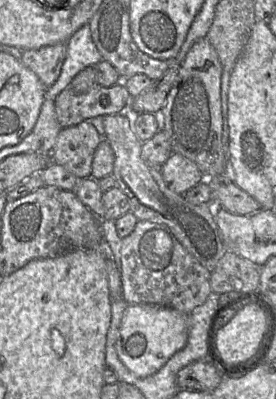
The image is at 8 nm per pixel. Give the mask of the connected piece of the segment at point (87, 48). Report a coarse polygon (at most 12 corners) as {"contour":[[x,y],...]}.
{"contour":[[89,24],[66,42],[57,80],[46,90],[54,100],[85,67],[102,60]]}

